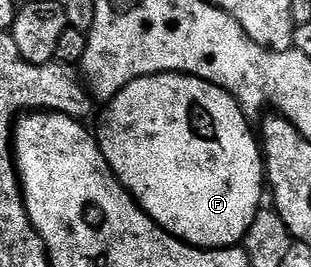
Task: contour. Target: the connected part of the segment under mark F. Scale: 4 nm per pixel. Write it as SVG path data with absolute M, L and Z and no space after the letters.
M151 74L142 76L126 88L119 90L116 95L103 107L104 115L100 118L100 130L95 131L96 141L100 144L102 156L106 156L106 164L114 172L114 176L132 194L133 200L151 216L168 234L180 238L188 246L198 246L201 250L226 250L236 248L245 241L248 229L254 223L255 216L262 209L260 197L266 194L266 163L262 153L261 143L251 126L249 115L222 88L210 84L201 78L189 74Z

